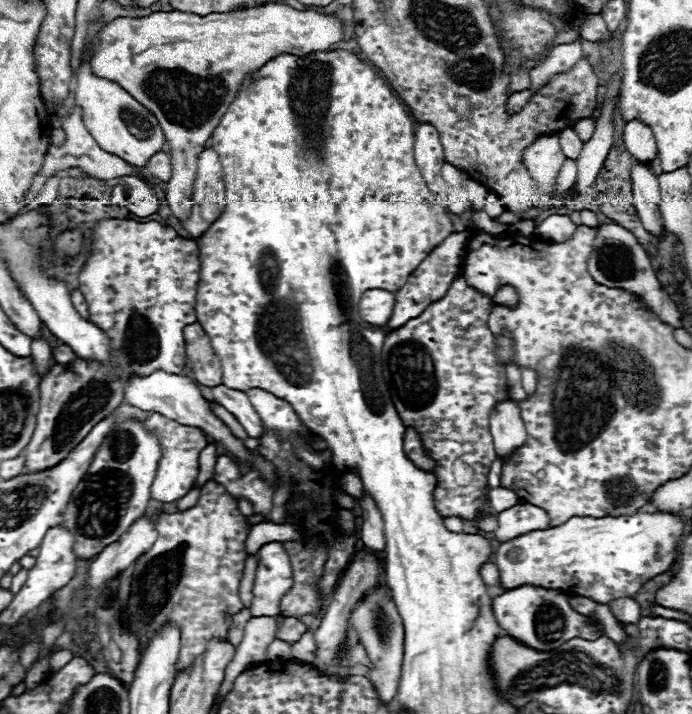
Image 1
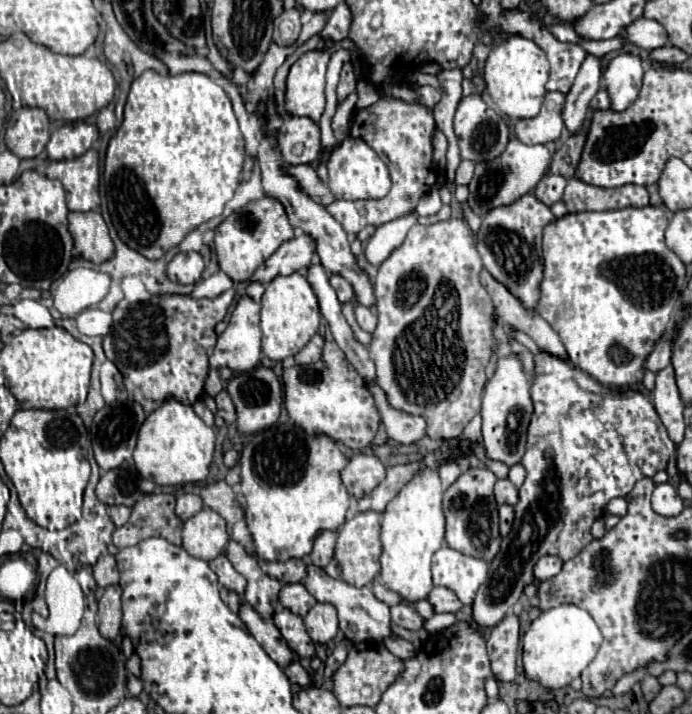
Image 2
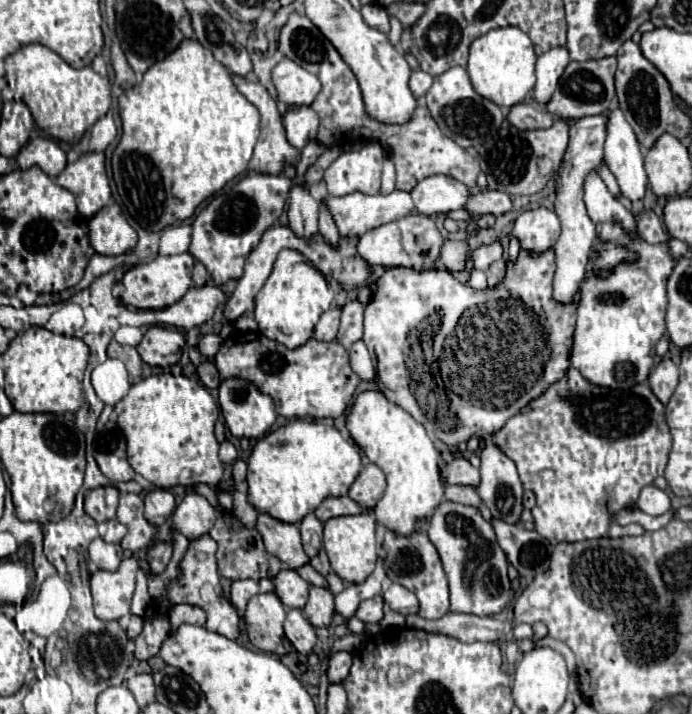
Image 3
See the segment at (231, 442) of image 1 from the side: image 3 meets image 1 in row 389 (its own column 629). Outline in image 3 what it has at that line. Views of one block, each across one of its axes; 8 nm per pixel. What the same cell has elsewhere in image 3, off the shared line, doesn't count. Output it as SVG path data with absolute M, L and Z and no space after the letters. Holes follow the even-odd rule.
M620 108L608 112L604 162L616 176L618 186L626 198L634 202L644 196L648 180L644 172L642 150Z

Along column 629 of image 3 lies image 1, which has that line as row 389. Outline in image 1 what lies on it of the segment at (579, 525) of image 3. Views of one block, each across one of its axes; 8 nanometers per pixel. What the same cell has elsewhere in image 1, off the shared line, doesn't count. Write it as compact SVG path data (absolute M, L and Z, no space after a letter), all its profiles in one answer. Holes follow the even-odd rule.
M458 274L446 294L432 302L420 316L408 320L402 328L390 332L382 346L382 374L392 390L394 406L406 426L412 426L422 436L424 450L434 458L436 466L446 474L458 472L460 486L438 486L434 492L436 510L442 516L458 516L464 520L478 520L488 510L486 478L496 458L492 436L488 434L490 412L508 398L506 370L498 362L496 340L488 328L492 300L468 286L464 276Z

